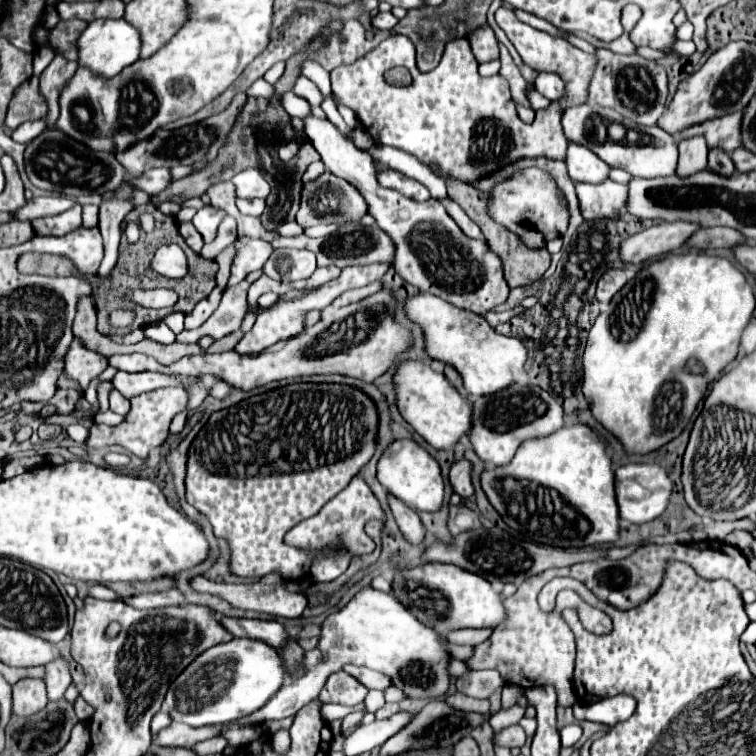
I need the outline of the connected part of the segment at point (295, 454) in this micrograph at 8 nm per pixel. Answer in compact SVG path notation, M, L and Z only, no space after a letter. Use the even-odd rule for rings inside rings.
M290 384L284 388L270 390L266 394L252 396L248 400L242 400L240 404L214 412L206 426L200 430L196 440L192 442L190 448L190 458L188 458L188 476L186 476L186 498L188 504L192 504L196 510L200 510L210 524L214 526L216 538L224 538L230 542L232 548L232 572L238 576L250 576L250 578L262 578L270 572L280 572L286 580L300 580L308 576L310 570L310 554L304 550L296 550L292 546L284 544L284 534L296 526L298 522L318 514L318 510L334 498L338 492L342 492L348 482L362 470L362 466L372 458L374 454L374 438L376 438L376 426L378 426L378 416L376 416L376 406L368 396L364 396L360 390L350 388L350 386L340 386L340 384Z

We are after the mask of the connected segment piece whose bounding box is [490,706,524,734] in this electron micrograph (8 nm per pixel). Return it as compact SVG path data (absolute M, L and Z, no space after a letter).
M512 706L510 710L500 710L500 712L492 714L492 718L490 718L490 726L492 726L494 734L498 734L498 730L504 730L506 726L516 724L522 716L524 716L524 708L520 708L520 706Z

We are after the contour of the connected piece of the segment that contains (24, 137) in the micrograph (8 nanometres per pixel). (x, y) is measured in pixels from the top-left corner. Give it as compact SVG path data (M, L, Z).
M42 118L42 120L36 120L36 122L24 122L22 126L18 126L18 128L14 130L12 138L14 138L14 142L24 142L24 144L28 144L28 142L34 140L38 134L42 134L44 128L46 128L44 118Z

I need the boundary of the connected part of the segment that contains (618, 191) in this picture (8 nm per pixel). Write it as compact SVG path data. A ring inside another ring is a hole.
M606 180L602 184L576 184L576 194L580 198L580 210L584 220L612 218L616 220L626 208L626 190L628 186Z

